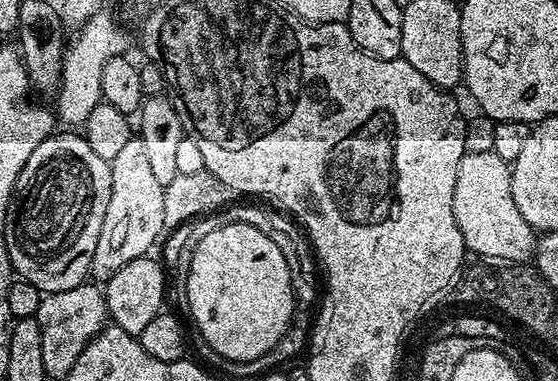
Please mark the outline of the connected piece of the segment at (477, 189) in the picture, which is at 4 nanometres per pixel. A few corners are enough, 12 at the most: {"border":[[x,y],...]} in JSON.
{"border":[[465,154],[455,224],[478,259],[525,264],[538,235],[515,208],[512,165]]}

